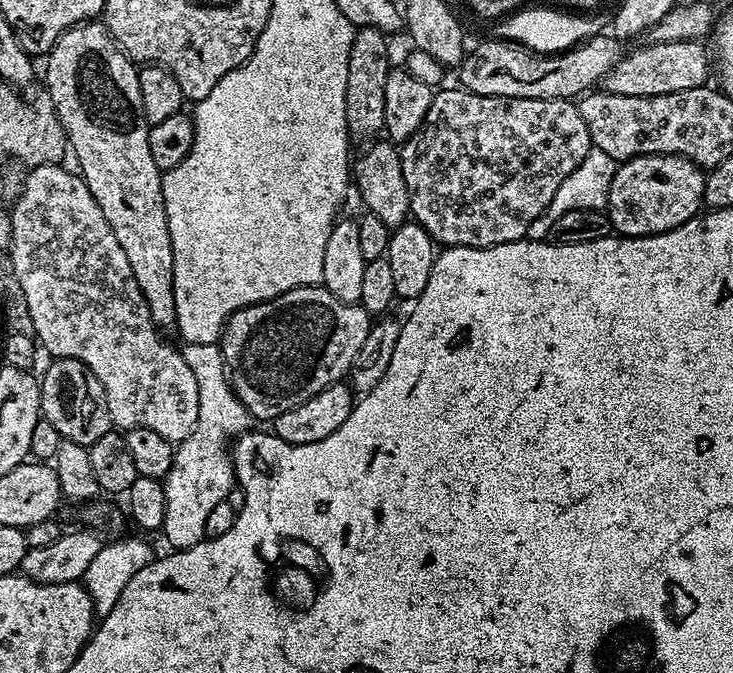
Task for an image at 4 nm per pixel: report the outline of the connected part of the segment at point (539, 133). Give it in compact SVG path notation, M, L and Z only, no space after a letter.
M459 86L441 87L430 102L429 112L419 131L405 140L399 149L403 177L409 190L409 206L415 223L421 224L433 241L439 236L466 236L468 242L484 242L484 248L493 248L499 244L512 244L516 240L525 239L533 222L550 206L554 194L558 194L558 186L571 172L564 172L564 164L552 164L552 160L579 160L583 162L592 148L590 130L580 113L579 103L572 100L547 100L546 98L506 98L505 96L483 96L468 92Z

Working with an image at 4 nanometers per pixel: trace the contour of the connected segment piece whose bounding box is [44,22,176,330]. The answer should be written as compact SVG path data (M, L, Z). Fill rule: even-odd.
M85 22L77 24L76 27L66 30L56 39L52 45L51 52L47 53L48 69L44 72L44 80L48 83L47 99L52 101L52 108L56 116L62 122L64 135L66 137L67 147L76 155L75 167L79 175L84 177L86 186L90 186L90 194L94 194L94 202L102 206L102 214L106 214L106 222L110 222L110 230L114 230L114 238L118 238L118 243L122 245L122 250L126 250L126 259L130 261L130 270L134 270L134 278L142 290L142 298L146 298L146 306L152 315L152 321L156 327L161 330L170 329L176 322L176 306L174 304L174 250L170 242L170 230L168 229L168 219L164 209L164 199L162 198L162 171L155 164L153 155L150 154L150 138L148 129L150 127L148 120L144 117L142 110L142 90L138 90L138 68L133 61L129 60L126 53L121 50L119 44L112 39L108 29L100 22Z

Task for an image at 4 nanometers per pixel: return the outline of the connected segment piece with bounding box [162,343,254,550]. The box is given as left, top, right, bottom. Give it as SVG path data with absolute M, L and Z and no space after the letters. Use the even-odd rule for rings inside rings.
M219 343L184 344L182 351L190 370L194 370L194 378L198 378L198 422L191 434L175 445L172 465L162 481L166 494L162 536L168 539L167 547L172 550L192 548L205 539L206 517L214 506L225 503L236 484L230 445L254 424L254 417L232 388Z

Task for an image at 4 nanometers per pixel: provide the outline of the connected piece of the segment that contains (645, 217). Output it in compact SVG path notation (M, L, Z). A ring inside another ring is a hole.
M635 156L617 167L608 191L608 220L622 236L653 236L694 219L704 202L706 172L684 156Z

